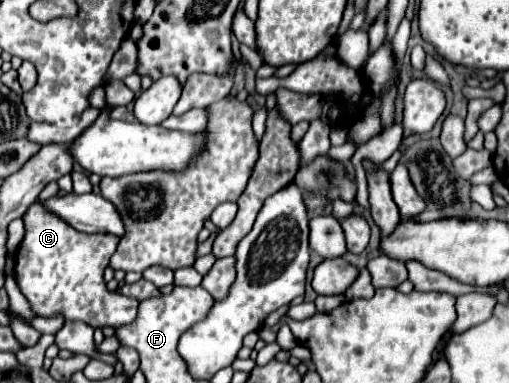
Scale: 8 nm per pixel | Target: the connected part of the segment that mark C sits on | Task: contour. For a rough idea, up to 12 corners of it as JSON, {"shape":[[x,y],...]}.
{"shape":[[38,201],[16,283],[38,317],[94,329],[136,319],[110,291],[116,235],[88,235]]}

